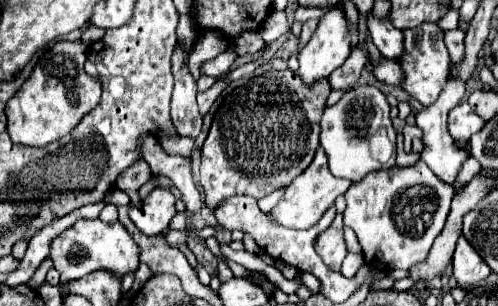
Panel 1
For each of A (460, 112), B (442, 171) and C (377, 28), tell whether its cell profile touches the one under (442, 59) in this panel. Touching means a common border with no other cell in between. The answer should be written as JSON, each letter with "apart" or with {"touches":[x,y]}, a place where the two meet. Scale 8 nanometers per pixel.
{"A":"apart","B":{"touches":[439,93]},"C":{"touches":[401,44]}}

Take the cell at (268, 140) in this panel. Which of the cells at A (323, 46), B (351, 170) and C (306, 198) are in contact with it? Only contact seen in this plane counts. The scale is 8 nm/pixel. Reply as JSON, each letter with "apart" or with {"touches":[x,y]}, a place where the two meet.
{"A":{"touches":[309,85]},"B":{"touches":[319,127]},"C":{"touches":[305,169]}}

